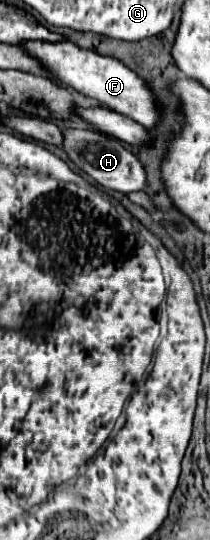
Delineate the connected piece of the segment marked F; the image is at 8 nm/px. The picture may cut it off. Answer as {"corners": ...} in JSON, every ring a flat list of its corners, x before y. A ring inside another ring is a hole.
{"corners":[[25,41,19,45,27,53,31,53,33,59,41,63,41,67,53,77,55,83,59,83,65,89,77,91,85,97,91,97,97,101,97,105,109,107,121,115,127,115,129,119,153,127,157,121,157,111,155,111,155,101,153,93,149,87,141,81,137,73,131,73,121,61,115,61,113,57,103,57,97,53,91,53,87,49,79,49,77,45,69,41,59,41,59,43,49,43,49,41]]}

